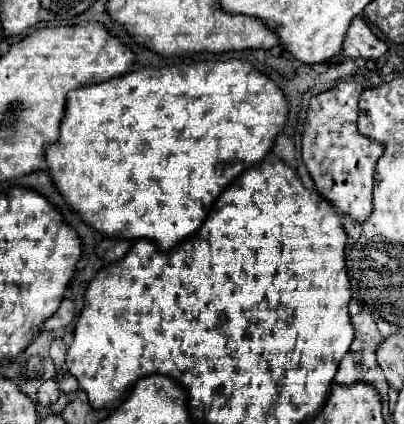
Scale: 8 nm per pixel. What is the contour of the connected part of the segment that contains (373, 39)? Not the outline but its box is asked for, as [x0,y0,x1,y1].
[344,16,386,60]

